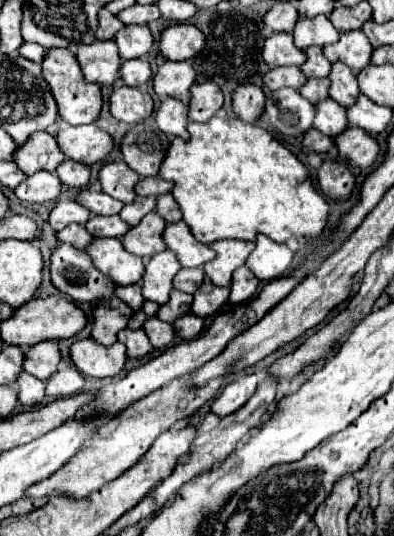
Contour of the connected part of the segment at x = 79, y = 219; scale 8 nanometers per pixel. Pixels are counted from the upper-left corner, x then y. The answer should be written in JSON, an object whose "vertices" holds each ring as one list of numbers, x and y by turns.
{"vertices":[[64,198,64,200,56,202,56,206,50,212,48,222,58,232,60,228,66,228,68,224,86,224,90,220,90,216,92,216,92,212,88,208,76,204,74,200]]}

